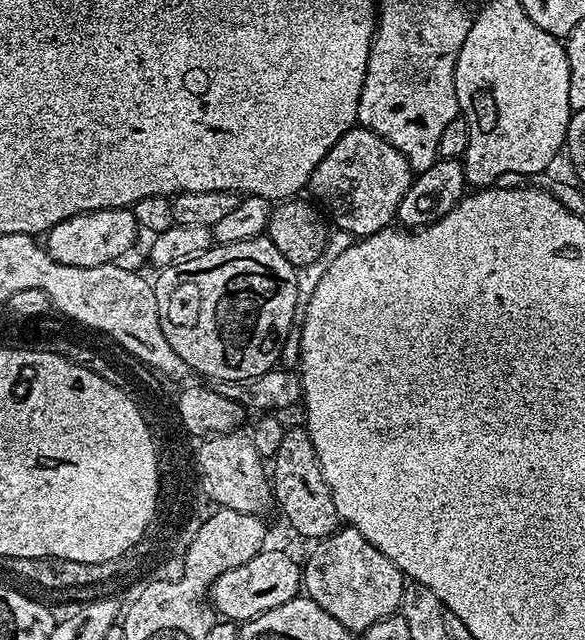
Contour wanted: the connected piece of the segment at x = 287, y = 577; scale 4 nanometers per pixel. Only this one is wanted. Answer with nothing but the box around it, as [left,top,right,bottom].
[211,547,303,623]

